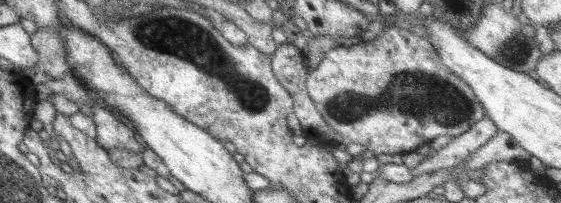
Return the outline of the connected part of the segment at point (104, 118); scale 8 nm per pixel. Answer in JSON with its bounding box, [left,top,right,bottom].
[92,102,145,155]

